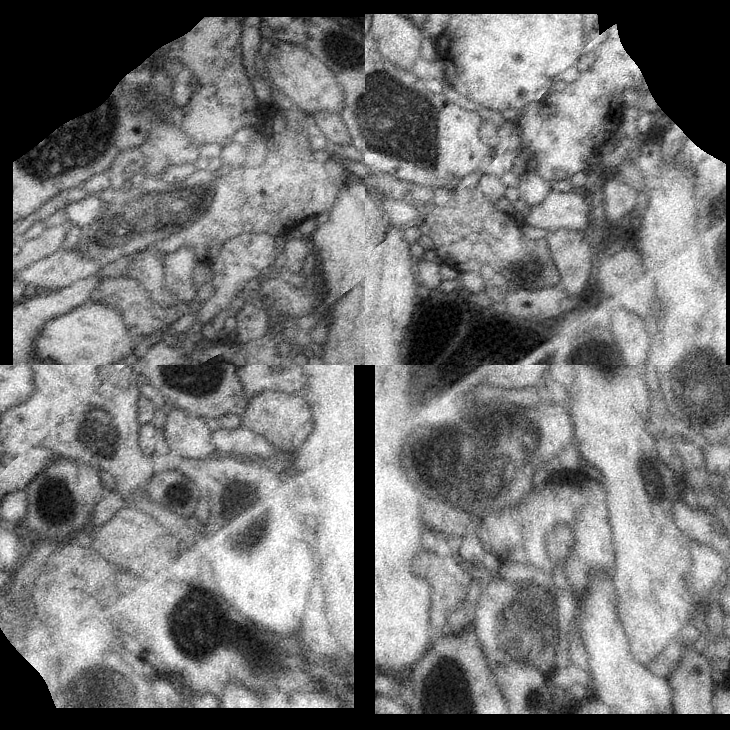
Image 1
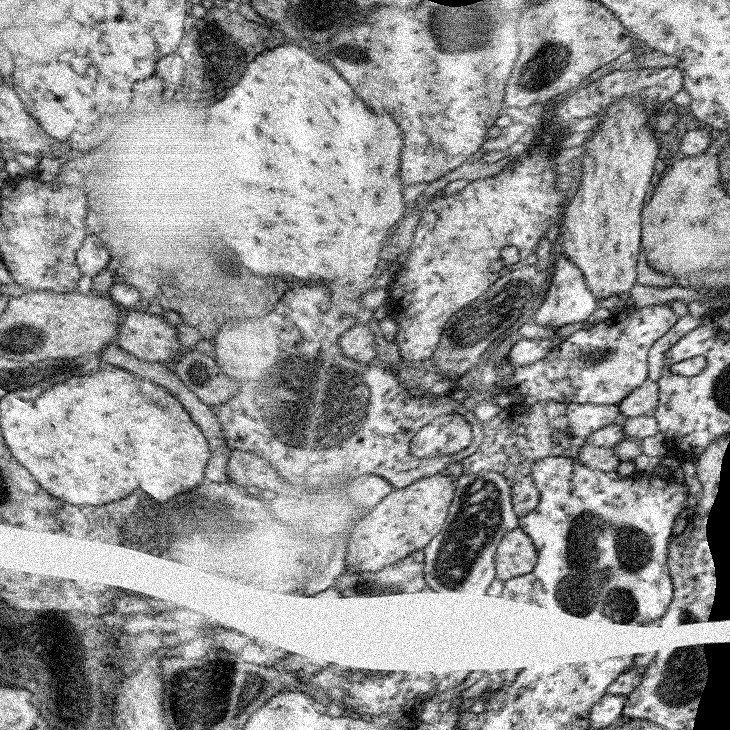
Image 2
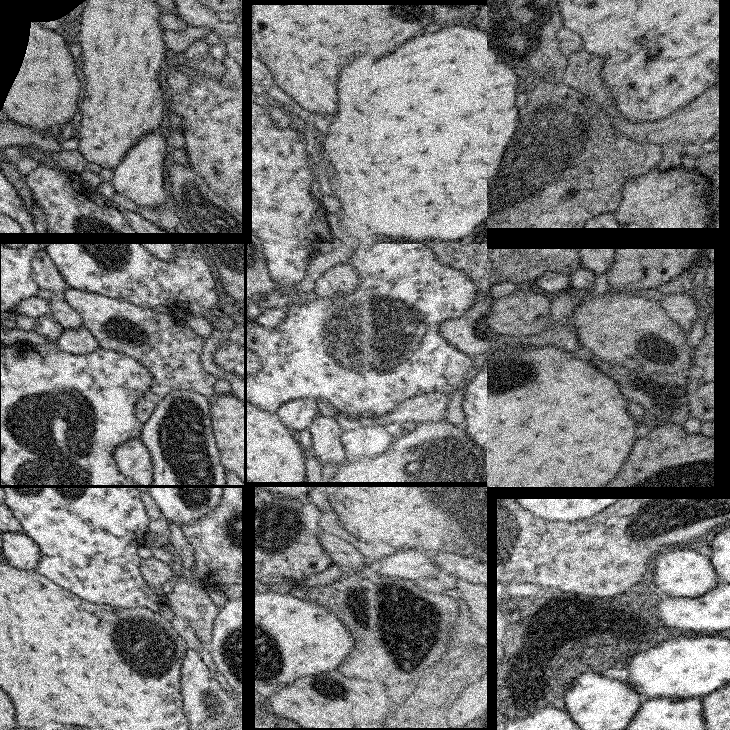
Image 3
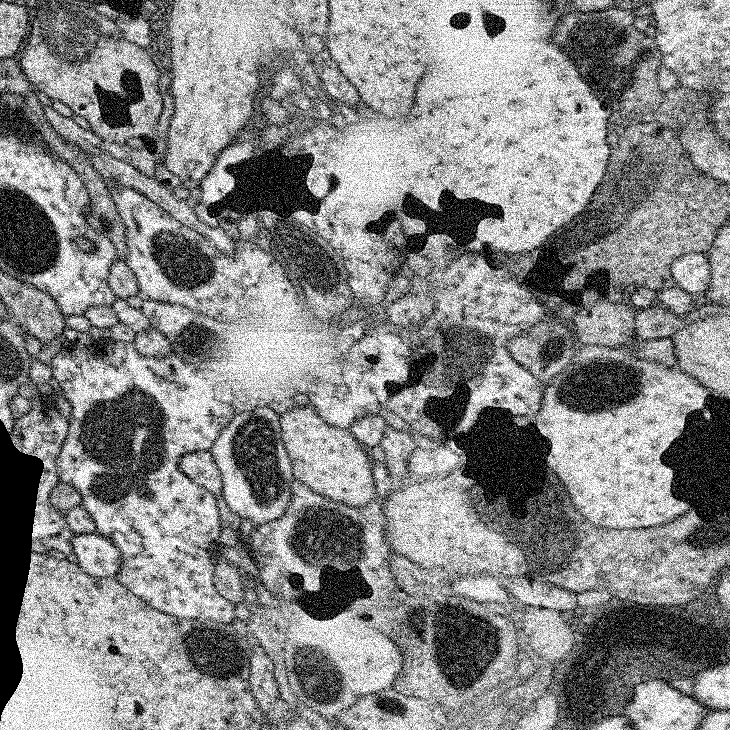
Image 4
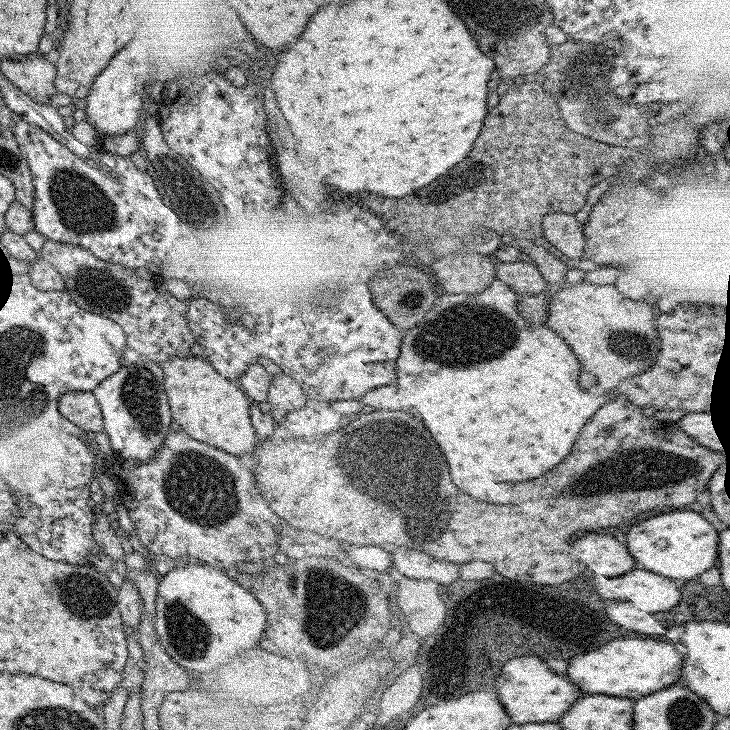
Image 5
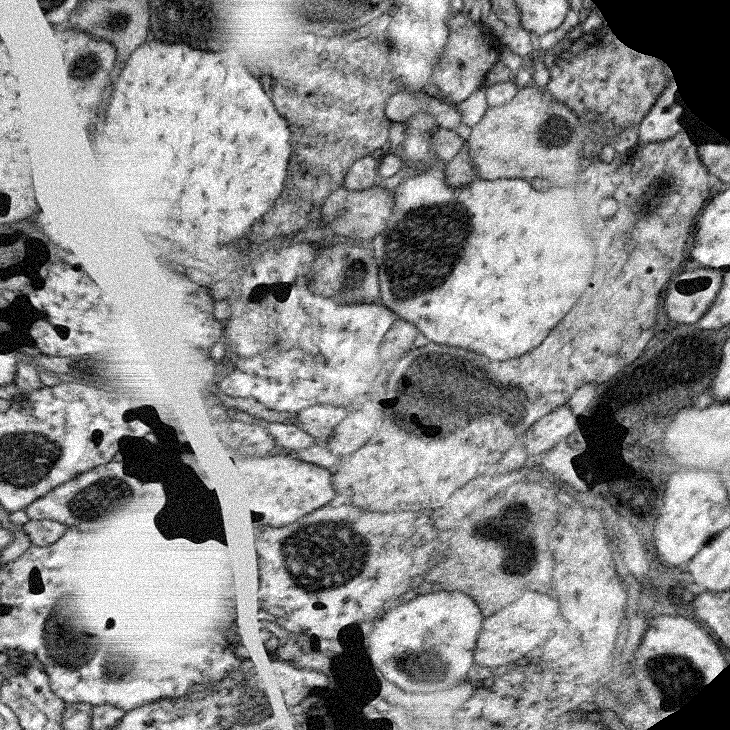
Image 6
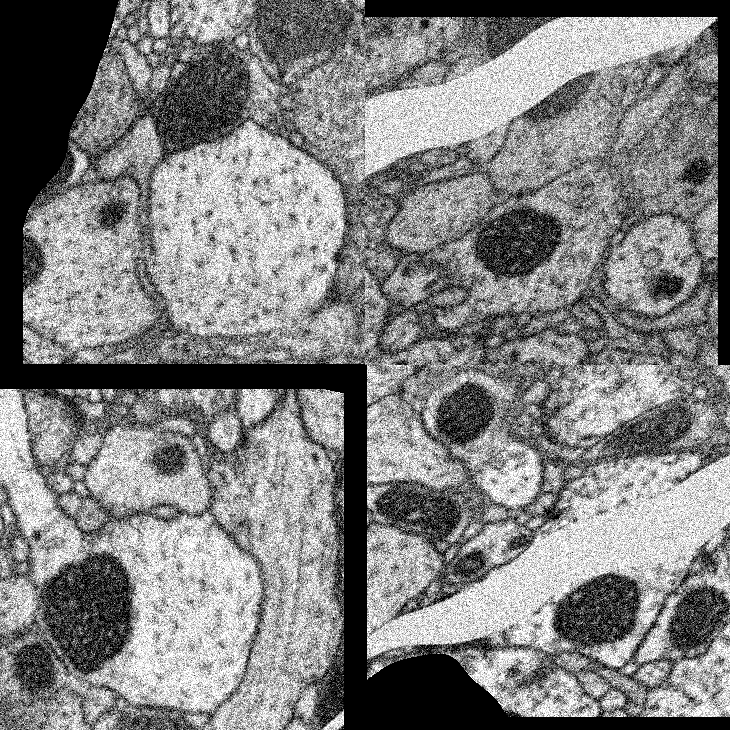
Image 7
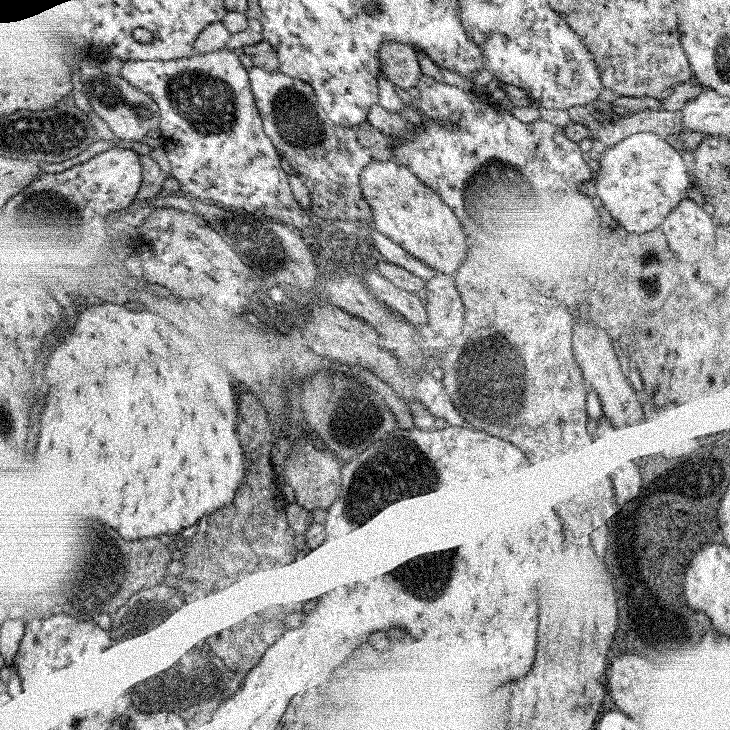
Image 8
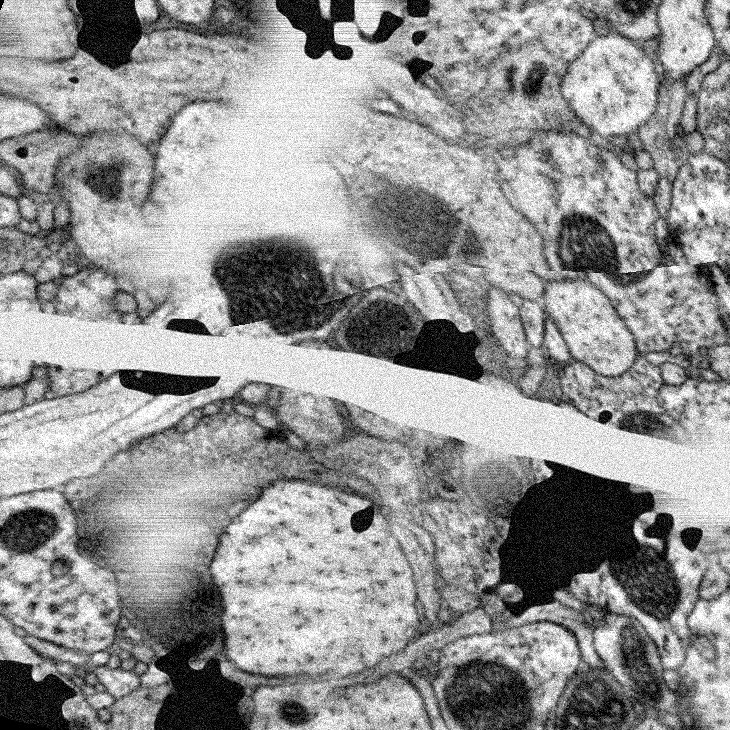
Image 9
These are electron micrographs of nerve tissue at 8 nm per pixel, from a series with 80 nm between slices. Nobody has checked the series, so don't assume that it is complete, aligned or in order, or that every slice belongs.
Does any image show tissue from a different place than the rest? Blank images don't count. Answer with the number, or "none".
1

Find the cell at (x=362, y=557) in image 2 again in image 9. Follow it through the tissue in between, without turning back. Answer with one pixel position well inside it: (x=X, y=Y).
(x=600, y=341)

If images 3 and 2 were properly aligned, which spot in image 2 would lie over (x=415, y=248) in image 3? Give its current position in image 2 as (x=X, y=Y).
(x=288, y=301)

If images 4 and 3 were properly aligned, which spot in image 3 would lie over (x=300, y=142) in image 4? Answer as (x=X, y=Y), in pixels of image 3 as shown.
(x=216, y=120)

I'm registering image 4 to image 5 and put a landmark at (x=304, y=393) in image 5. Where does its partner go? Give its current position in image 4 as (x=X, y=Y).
(x=419, y=433)

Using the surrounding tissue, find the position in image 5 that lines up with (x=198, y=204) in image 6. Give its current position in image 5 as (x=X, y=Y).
(x=344, y=135)

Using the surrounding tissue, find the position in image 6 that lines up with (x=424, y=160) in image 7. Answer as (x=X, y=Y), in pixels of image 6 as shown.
(x=275, y=431)

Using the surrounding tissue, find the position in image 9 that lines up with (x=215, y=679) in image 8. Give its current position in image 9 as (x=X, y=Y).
(x=115, y=481)

